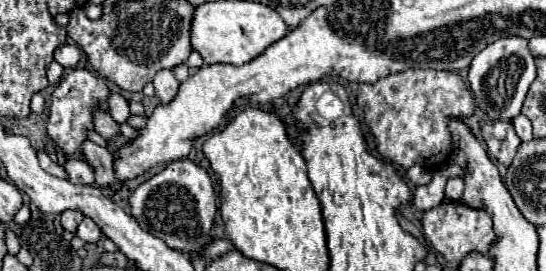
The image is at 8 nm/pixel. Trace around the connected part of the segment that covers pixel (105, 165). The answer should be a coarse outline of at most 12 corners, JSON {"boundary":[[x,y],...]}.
{"boundary":[[83,141],[87,163],[97,185],[111,185],[113,153],[107,147]]}

